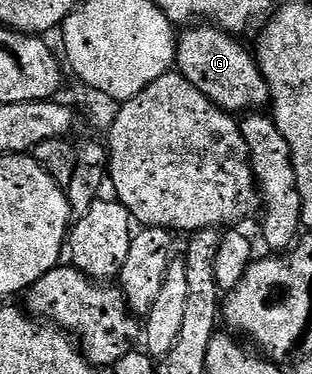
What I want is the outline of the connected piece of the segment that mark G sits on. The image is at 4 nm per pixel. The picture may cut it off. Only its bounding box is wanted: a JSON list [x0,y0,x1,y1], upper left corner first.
[176,23,270,115]

